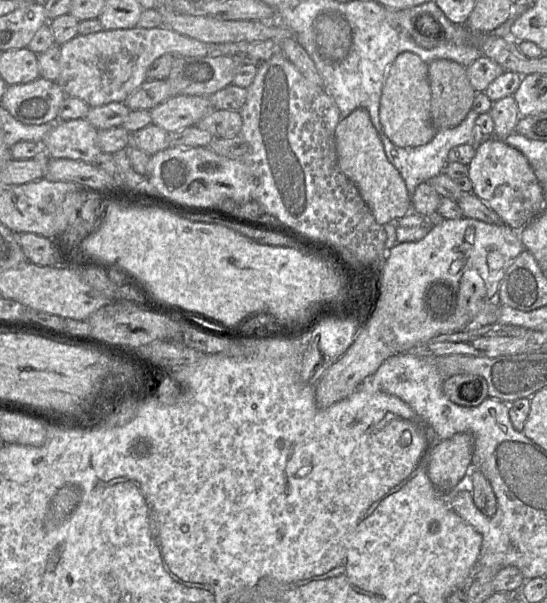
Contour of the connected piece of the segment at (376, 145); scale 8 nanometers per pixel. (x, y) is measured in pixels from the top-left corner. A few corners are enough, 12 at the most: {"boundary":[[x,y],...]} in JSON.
{"boundary":[[367,109],[335,128],[339,169],[378,224],[412,210]]}

